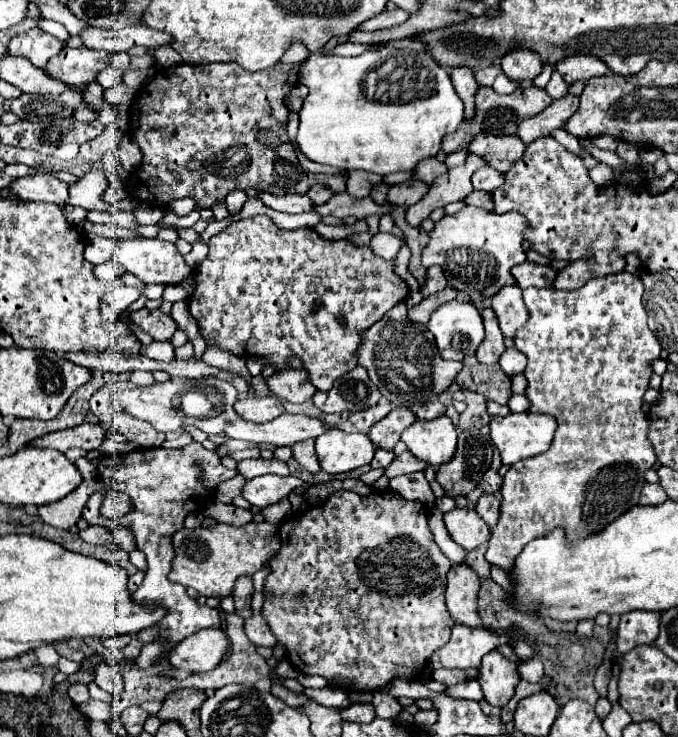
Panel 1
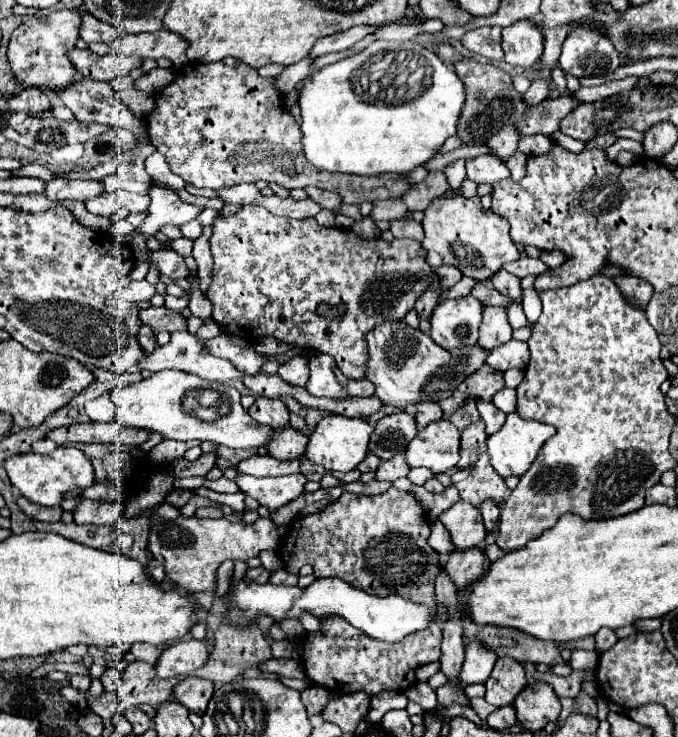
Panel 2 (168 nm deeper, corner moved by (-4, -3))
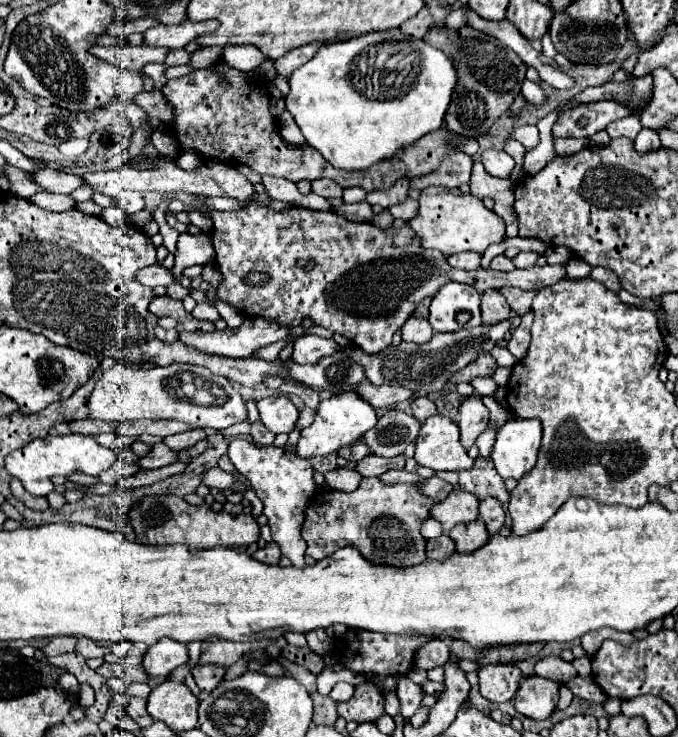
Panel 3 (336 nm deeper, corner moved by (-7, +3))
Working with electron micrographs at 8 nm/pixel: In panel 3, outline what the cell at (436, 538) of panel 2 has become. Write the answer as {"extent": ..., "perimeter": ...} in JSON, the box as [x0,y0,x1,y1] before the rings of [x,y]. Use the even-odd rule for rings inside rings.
{"extent":[422,517,442,539],"perimeter":[[[432,517],[424,519],[424,521],[422,521],[422,535],[424,535],[424,539],[432,539],[432,537],[436,537],[436,535],[442,535],[440,523],[436,523],[436,519],[432,519]]]}

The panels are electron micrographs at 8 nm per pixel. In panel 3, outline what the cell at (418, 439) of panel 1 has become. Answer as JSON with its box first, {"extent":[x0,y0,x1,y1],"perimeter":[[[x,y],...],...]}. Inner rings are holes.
{"extent":[416,415,474,471],"perimeter":[[[432,415],[420,427],[416,439],[416,461],[432,471],[464,471],[472,469],[474,461],[460,443],[458,427],[444,415]]]}

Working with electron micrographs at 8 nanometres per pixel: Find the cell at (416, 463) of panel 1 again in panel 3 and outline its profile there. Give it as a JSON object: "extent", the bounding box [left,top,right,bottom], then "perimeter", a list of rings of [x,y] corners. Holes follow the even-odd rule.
{"extent":[356,455,404,477],"perimeter":[[[366,455],[364,459],[360,459],[356,463],[356,471],[362,475],[362,477],[378,477],[390,469],[404,469],[404,455],[400,457],[392,457],[392,459],[386,459],[386,457],[376,457],[376,455]]]}

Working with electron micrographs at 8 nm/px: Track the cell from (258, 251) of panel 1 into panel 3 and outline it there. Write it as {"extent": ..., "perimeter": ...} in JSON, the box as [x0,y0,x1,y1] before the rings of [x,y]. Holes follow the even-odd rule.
{"extent":[210,207,566,353],"perimeter":[[[248,207],[248,209],[242,209],[242,211],[212,211],[210,213],[212,221],[214,221],[214,229],[212,229],[212,243],[214,243],[214,249],[216,249],[216,255],[218,255],[218,269],[224,277],[222,285],[218,287],[218,297],[222,301],[228,301],[232,307],[236,307],[238,311],[242,311],[244,315],[260,315],[260,317],[266,317],[266,319],[276,319],[278,323],[288,323],[288,327],[298,327],[302,323],[304,317],[312,317],[318,325],[330,329],[332,333],[342,333],[346,335],[356,347],[360,347],[362,351],[366,353],[378,353],[386,347],[390,347],[392,343],[392,337],[394,333],[408,321],[408,317],[414,313],[414,309],[418,307],[418,303],[426,297],[432,297],[444,283],[448,281],[458,281],[458,283],[466,283],[466,285],[472,285],[476,287],[480,293],[484,293],[486,289],[500,289],[504,285],[512,285],[512,287],[520,287],[520,289],[542,289],[542,287],[548,287],[550,283],[556,283],[560,279],[566,277],[566,271],[564,271],[564,265],[544,265],[544,267],[528,267],[528,269],[512,269],[508,273],[502,273],[502,271],[494,271],[494,269],[484,269],[484,267],[478,267],[474,271],[464,271],[464,269],[454,269],[448,265],[446,257],[440,253],[440,251],[434,251],[434,249],[422,249],[414,231],[408,227],[408,225],[402,225],[402,227],[390,227],[390,229],[378,229],[376,225],[372,223],[354,223],[354,221],[348,221],[344,219],[342,215],[336,215],[334,211],[312,211],[312,209],[302,209],[302,207],[292,207],[292,209],[284,209],[280,213],[272,211],[272,209],[262,209],[262,207]],[[248,271],[264,271],[270,275],[270,281],[262,287],[250,287],[242,281],[242,277],[248,273]]]}

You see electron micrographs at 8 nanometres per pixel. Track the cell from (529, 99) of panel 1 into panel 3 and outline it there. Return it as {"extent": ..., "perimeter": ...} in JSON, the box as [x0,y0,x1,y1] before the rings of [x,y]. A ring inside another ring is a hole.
{"extent":[424,25,526,135],"perimeter":[[[446,25],[432,27],[424,35],[424,41],[444,51],[458,71],[458,83],[452,91],[452,101],[446,111],[446,127],[460,135],[484,135],[492,127],[492,123],[502,113],[506,113],[512,101],[520,95],[520,87],[526,75],[524,61],[498,39],[468,25],[460,29],[450,29]]]}

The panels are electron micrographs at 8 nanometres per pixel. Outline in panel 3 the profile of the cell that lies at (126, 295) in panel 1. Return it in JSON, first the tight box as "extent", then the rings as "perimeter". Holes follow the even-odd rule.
{"extent":[136,263,176,287],"perimeter":[[[158,263],[140,269],[140,271],[136,273],[136,279],[140,279],[140,283],[144,283],[144,285],[148,285],[148,287],[156,287],[156,285],[168,287],[168,285],[172,285],[172,283],[176,281],[174,275],[172,275],[172,271],[170,271],[170,269],[164,269],[164,267],[158,265]]]}

